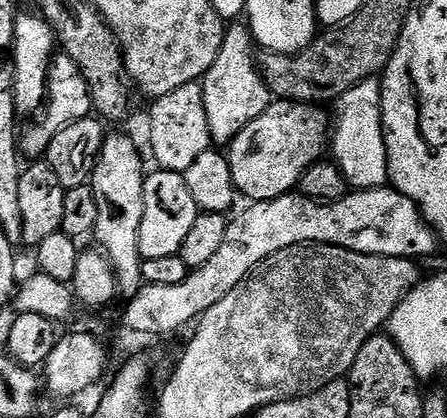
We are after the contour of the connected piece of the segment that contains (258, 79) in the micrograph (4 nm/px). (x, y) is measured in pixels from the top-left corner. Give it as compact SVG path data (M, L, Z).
M231 23L226 26L221 51L217 51L217 59L213 59L213 67L209 67L207 74L201 78L209 135L211 144L215 147L230 146L231 141L237 139L237 135L241 135L241 131L245 131L245 127L249 127L249 123L253 123L253 119L257 119L257 115L266 111L273 100L269 87L263 81L260 66L257 64L257 53L255 57L257 42L251 36L250 28L246 24L239 24L243 23Z

